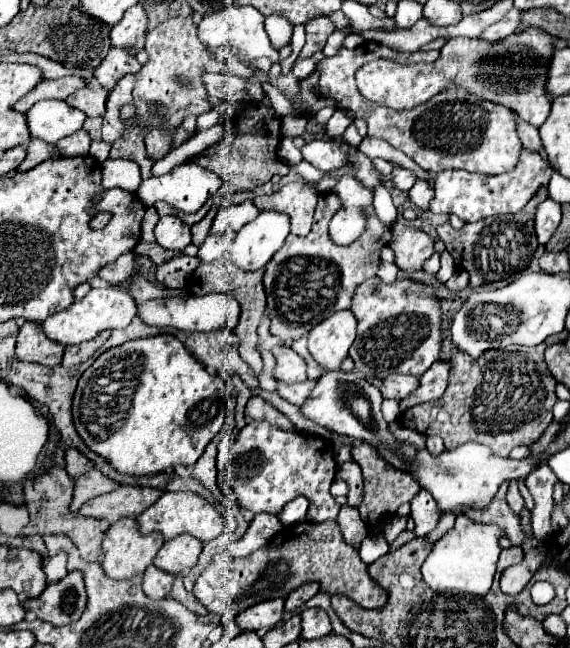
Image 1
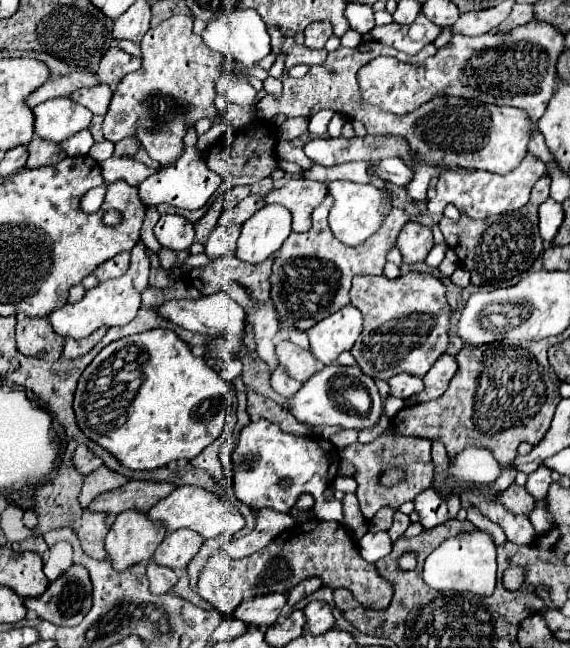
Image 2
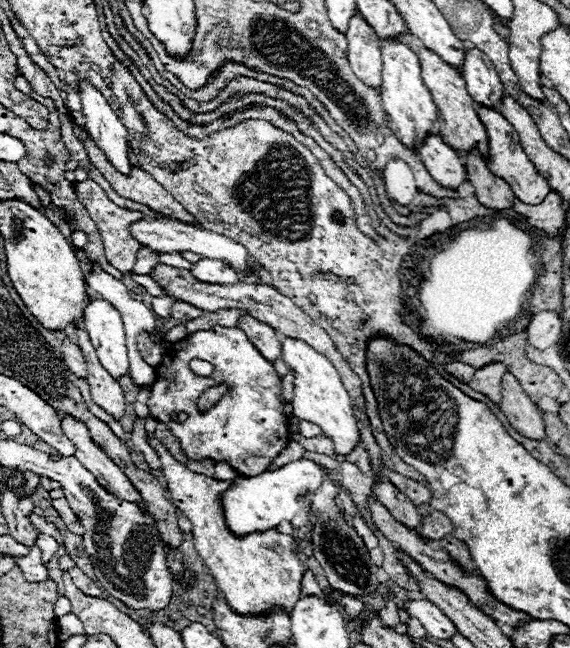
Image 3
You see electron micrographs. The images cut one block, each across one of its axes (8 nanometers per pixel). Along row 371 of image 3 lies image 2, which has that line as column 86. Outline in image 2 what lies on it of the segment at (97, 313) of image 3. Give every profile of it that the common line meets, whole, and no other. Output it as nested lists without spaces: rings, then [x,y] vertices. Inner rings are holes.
[[[54,98],[34,106],[34,132],[48,142],[64,142],[92,122],[92,112],[70,98]]]

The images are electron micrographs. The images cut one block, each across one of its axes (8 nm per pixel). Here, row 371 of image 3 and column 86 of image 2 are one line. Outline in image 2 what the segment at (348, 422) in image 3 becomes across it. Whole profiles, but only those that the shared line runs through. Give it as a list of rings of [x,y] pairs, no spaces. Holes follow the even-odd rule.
[[[140,240],[132,250],[130,250],[130,268],[126,270],[126,274],[122,274],[120,278],[114,280],[106,280],[100,282],[98,286],[90,288],[86,292],[86,296],[74,304],[64,304],[62,308],[54,310],[50,314],[50,324],[54,326],[54,330],[62,336],[72,336],[72,338],[84,338],[90,336],[96,328],[100,326],[124,326],[128,324],[142,302],[142,292],[148,288],[148,276],[150,276],[150,258],[146,254],[146,246]]]

